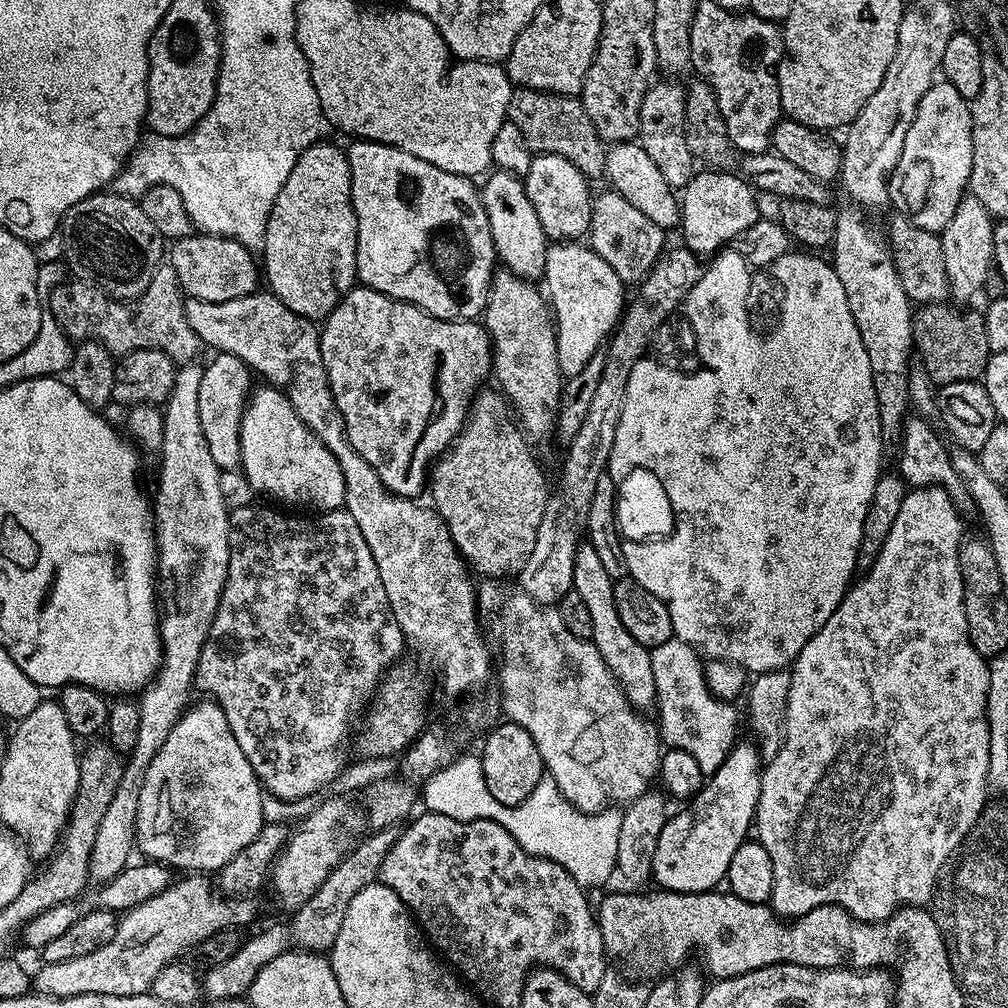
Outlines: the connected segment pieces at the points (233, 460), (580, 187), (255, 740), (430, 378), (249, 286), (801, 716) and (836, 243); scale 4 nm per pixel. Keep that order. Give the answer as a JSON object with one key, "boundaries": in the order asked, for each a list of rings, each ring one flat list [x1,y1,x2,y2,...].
{"boundaries":[[[216,352,213,357,204,364,202,386,198,386,198,418,202,421,202,434,206,434,206,446,210,446,210,454,218,467,222,470,239,469,242,451,240,418,248,403,254,376,248,365,234,354]],[[536,154,530,162,530,170,523,176,524,189,530,198,530,206,534,206,534,214,538,214,538,222,542,222,542,230,552,242,576,242,589,235,592,227,592,201,594,192,588,189,589,177,574,166,574,162,566,162,558,154]],[[256,507,233,508,228,517,230,558,224,589,208,637,202,646,200,661,196,663,194,684,197,689,205,688,212,695,209,697,219,704,226,714,226,722,238,746,242,746,242,754,246,754,254,774,260,779,263,791,279,801,303,802,302,800,314,795,319,788,327,789,328,783,343,770,346,763,344,743,347,740,349,743,350,740,348,727,352,724,352,711,360,703,363,705,370,694,379,689,386,676,384,671,399,658,400,651,406,648,406,641,390,610,390,602,386,598,386,586,382,586,382,578,378,574,374,554,370,554,370,546,366,546,366,538,362,538,362,530,358,530,358,522,354,522,354,518,347,510,300,514,304,516,283,516,272,508]],[[356,286,353,287,351,292,345,294,344,299,337,304,336,308,323,321,319,333,322,362,324,363,326,374,328,375,332,397,344,419,348,441,354,446,354,450,358,450,358,454,362,454,362,458,366,458,366,462,370,462,370,466,378,474,378,478,381,482,386,485,388,491,393,492,396,496,405,498,419,497,419,492,425,491,426,480,404,480,406,474,408,474,408,472,406,472,406,462,408,462,408,458,414,454,414,446,412,446,412,444,418,440,418,434,420,434,424,422,428,422,428,420,426,420,428,412,444,412,444,410,446,410,446,408,430,408,432,394,434,394,434,398,436,398,436,394,442,396,442,394,440,394,440,376,448,376,448,378,450,378,448,382,452,382,452,386,454,386,460,378,464,378,464,384,466,384,466,386,470,386,470,382,474,380,474,382,479,382,479,384,474,384,474,391,476,393,481,391,482,385,487,381,487,376,489,379,490,373,493,371,492,341,488,339,487,328,484,327,483,323,470,320,439,320,438,318,434,318,430,313,424,312,412,304,406,304,402,300,393,300,391,296,383,296,381,292,376,292,372,288]],[[193,234,175,241,170,248,170,263,178,274,181,289,191,299,205,300,206,302,230,302,234,298,251,296,257,291,256,276,258,280,258,264,252,261,253,253,246,246,229,236,209,236,207,234]],[[917,488,909,491,902,502,902,510,898,510,898,518,894,518,894,526,890,526,890,534,886,538,886,546,882,546,882,554,873,562,871,568,863,573,864,576,855,581,844,593,842,602,830,614,826,626,814,634,806,642,806,646,796,657,796,663,791,665,792,681,790,682,790,692,788,694,788,705,784,711,784,741,780,743,778,754,771,757,767,762,768,769,763,769,760,777,760,795,758,796,758,806,756,807,756,819,754,821,754,832,762,846,766,846,766,854,770,854,770,862,774,862,774,890,770,908,773,908,775,915,780,918,804,918,810,910,821,908,824,904,839,904,855,920,866,920,869,922,879,922,888,919,895,914,896,909,905,906,924,906,931,901,932,893,938,887,941,879,940,871,944,868,944,863,952,856,952,851,956,847,961,847,960,840,952,833,952,823,956,820,956,832,961,838,967,837,971,827,977,824,977,808,981,808,986,803,987,792,990,792,988,783,988,763,990,762,990,730,988,729,988,687,990,678,988,677,988,660,974,650,974,646,968,637,968,627,966,626,966,610,964,609,964,587,962,586,962,574,958,566,958,550,962,533,960,533,961,509,957,508,955,500,948,495,946,488]],[[848,204,844,209,837,211,836,229,830,243,830,263,838,274,838,282,842,282,842,290,846,290,846,302,850,302,850,314,858,326,858,334,862,338,862,346,866,346,866,354,870,358,872,374,876,382,876,401,880,407,880,429,885,441,892,442,899,437,902,425,910,412,908,399,908,378,910,363,908,355,913,355,912,342,912,313,914,304,909,300,906,291,898,278,898,270,892,262,889,245,885,237,880,236,868,225,864,212,854,205]]]}

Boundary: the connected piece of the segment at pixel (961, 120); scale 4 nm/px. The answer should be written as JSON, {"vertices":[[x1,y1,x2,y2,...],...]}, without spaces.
{"vertices":[[936,82,930,90,926,90,926,94,922,98,922,102,918,102,918,110,914,114,914,122,910,126,910,130,906,130,906,142,902,146,902,154,900,161,894,171,892,171,892,179,888,182,888,194,890,197,891,207,896,207,895,211,899,215,904,216,916,227,932,233,941,233,946,226,946,222,950,222,950,218,954,216,954,210,958,206,960,199,966,195,968,188,968,179,970,178,970,170,972,169,972,110,969,101,962,98,962,94,958,94,958,90,954,90,954,86,950,86,947,82]]}

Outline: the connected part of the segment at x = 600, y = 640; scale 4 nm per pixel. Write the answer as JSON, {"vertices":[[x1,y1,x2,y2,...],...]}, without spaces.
{"vertices":[[587,542,577,543,572,587,590,609,590,623,594,626,591,642,598,650,602,662,606,662,606,666,614,674,624,697,631,702,633,708,645,710,644,708,652,708,657,703,651,654,649,649,632,637,626,626,622,626,622,618,618,618,618,606,614,606,613,583,614,577,606,574,606,566,602,566,598,550,594,550,594,546]]}

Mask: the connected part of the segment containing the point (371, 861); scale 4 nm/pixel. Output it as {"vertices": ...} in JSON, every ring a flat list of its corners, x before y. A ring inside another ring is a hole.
{"vertices":[[395,827,378,828,368,835,372,836,366,837,361,844,359,841,348,855,338,862,338,866,330,870,326,882,318,886,316,893,291,913,290,940,297,949,317,954,331,953,334,942,338,938,338,930,342,930,342,918,346,918,346,910,350,902,354,902,356,895,366,890,366,886,377,883,382,858,386,858,390,846,394,846,398,832]]}

